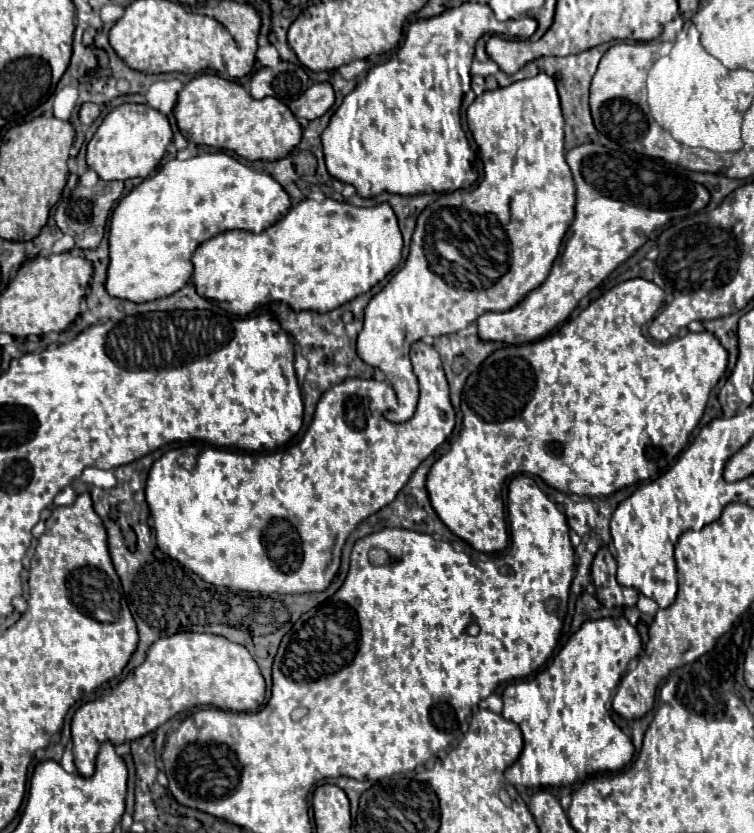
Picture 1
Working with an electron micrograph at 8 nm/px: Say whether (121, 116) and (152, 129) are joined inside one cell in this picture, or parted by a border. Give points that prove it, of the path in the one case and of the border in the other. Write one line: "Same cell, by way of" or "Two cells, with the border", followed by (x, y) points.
Same cell, by way of (131, 135)

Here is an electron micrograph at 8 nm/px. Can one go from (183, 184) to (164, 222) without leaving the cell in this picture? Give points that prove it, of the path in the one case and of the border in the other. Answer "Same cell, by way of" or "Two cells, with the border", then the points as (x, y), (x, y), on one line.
Same cell, by way of (176, 203)

